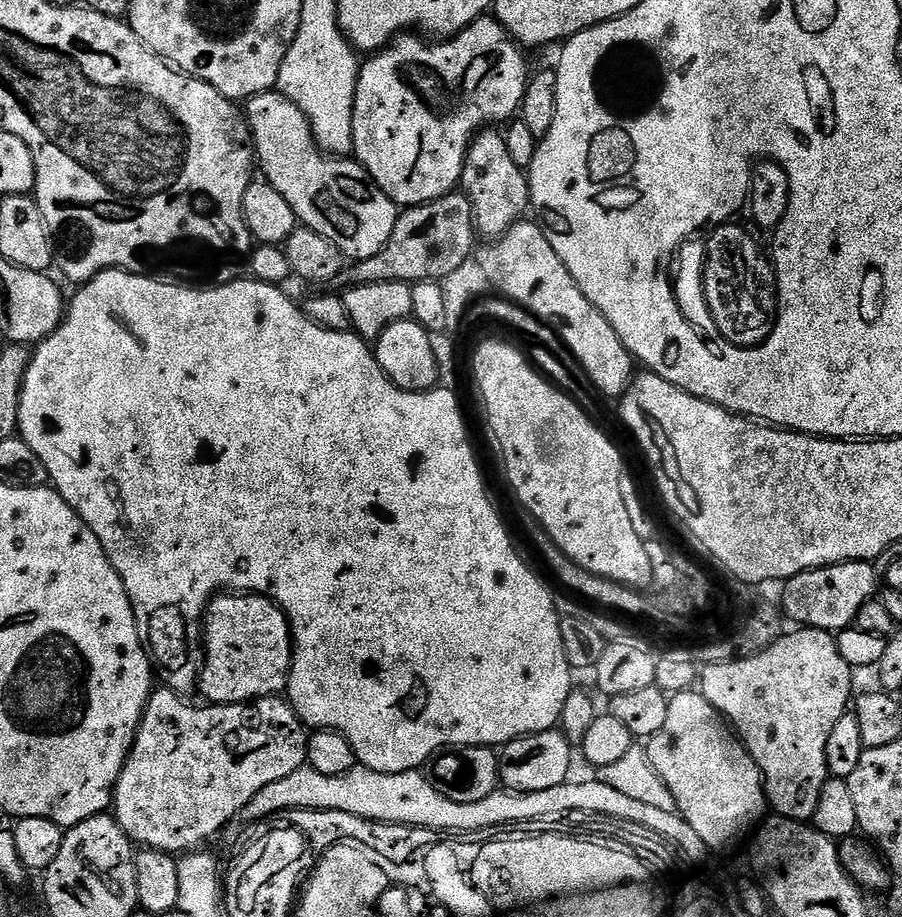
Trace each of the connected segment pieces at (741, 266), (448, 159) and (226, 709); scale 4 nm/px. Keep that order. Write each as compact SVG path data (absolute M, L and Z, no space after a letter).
M726 222L716 227L708 246L704 285L710 314L715 316L724 338L746 345L761 344L768 339L779 309L775 268L767 255L762 256L757 242L735 224Z
M495 15L479 16L456 36L432 45L427 42L416 34L397 36L387 48L371 53L361 63L356 79L352 152L377 186L398 206L428 204L453 191L460 184L472 137L485 126L511 121L519 113L530 79L525 49L512 39Z
M160 686L153 691L148 705L144 707L144 717L136 732L136 740L132 744L130 754L124 760L124 769L118 778L114 793L114 815L125 834L137 845L173 854L187 854L203 849L207 845L204 843L214 839L239 812L241 815L247 809L249 802L259 792L266 790L266 786L270 786L270 782L278 782L278 778L286 778L294 774L294 770L305 767L308 758L308 736L305 725L300 723L300 717L296 715L296 711L287 699L280 696L267 696L247 704L221 704L203 706L204 708L191 708L184 700L187 699L181 693L174 692L170 688Z

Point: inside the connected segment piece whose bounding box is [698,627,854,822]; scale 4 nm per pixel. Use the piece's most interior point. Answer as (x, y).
(782, 703)

